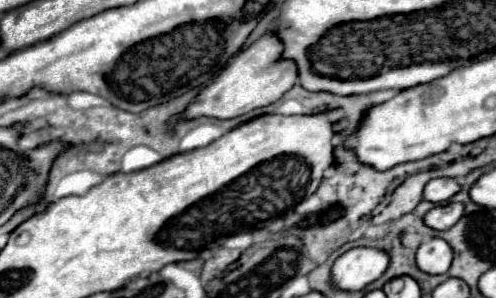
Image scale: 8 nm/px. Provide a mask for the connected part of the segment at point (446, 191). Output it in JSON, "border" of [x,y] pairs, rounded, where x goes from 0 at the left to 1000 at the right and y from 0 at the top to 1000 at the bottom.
{"border":[[[877,597],[861,611],[853,638],[853,664],[873,678],[873,685],[893,685],[901,678],[917,644],[925,638],[925,617],[917,597]]]}

